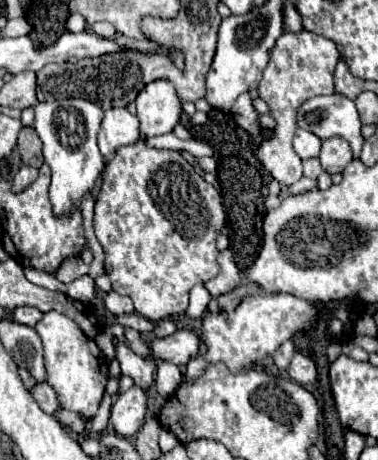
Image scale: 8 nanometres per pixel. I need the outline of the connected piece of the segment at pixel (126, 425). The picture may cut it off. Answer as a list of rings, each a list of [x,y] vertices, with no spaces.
[[[132,385],[126,393],[118,395],[112,403],[110,423],[114,425],[114,431],[122,437],[132,437],[142,425],[146,415],[146,389]]]

